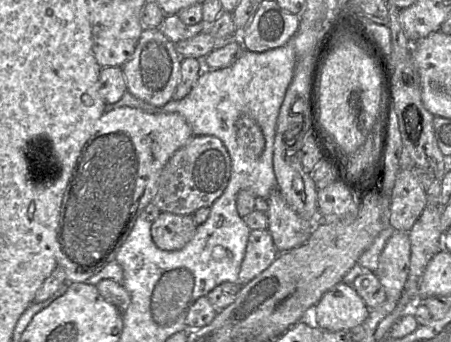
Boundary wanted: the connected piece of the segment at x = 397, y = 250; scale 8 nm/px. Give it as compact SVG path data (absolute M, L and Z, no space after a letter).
M395 230L386 241L374 272L384 287L387 300L398 301L400 299L409 274L410 255L408 233Z

